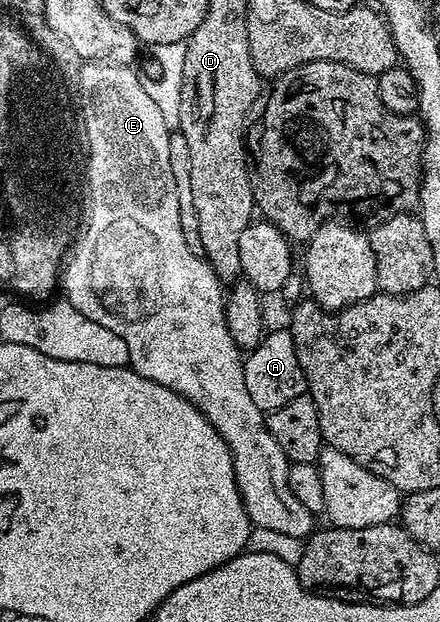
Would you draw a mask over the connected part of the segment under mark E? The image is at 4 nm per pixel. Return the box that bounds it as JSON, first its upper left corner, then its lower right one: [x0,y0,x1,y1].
[62,61,314,540]

